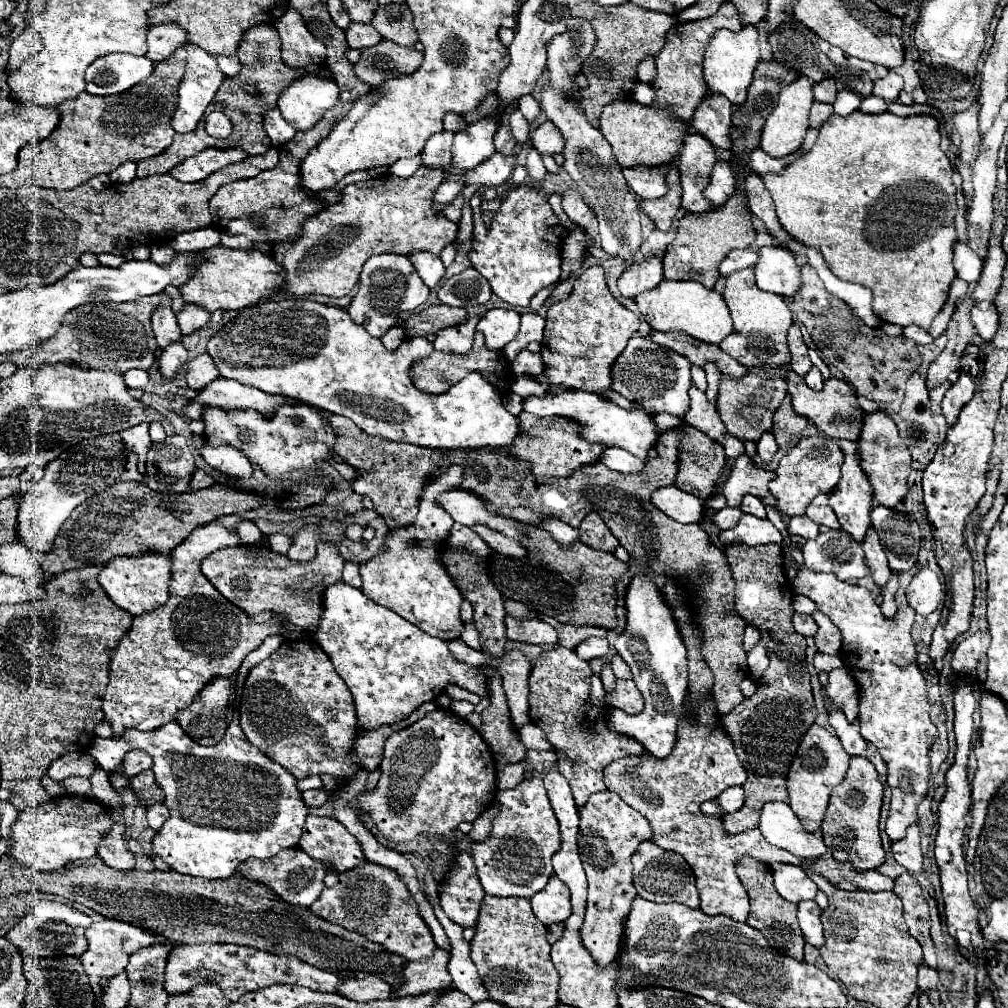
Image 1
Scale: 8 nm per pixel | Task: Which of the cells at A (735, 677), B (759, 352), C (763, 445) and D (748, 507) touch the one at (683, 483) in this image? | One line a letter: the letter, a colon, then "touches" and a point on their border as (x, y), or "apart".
A: touches (677, 455)
B: apart
C: apart
D: apart

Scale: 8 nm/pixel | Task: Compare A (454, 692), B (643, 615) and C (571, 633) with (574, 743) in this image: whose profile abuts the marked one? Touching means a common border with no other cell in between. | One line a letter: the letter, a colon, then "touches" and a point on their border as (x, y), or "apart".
A: apart
B: touches (628, 714)
C: touches (566, 646)

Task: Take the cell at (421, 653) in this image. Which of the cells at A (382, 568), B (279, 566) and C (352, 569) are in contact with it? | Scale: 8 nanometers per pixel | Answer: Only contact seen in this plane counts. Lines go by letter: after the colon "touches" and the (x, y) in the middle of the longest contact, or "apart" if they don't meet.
A: touches (402, 617)
B: touches (321, 603)
C: touches (350, 585)

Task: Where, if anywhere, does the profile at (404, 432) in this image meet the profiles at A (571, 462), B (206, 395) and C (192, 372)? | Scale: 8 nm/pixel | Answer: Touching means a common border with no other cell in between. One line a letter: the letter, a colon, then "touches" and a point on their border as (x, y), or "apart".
A: touches (517, 438)
B: touches (261, 389)
C: touches (213, 363)

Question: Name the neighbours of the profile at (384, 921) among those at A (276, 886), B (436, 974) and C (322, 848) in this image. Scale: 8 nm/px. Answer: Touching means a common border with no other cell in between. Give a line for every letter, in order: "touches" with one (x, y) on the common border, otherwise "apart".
A: touches (321, 890)
B: touches (423, 959)
C: touches (346, 871)

